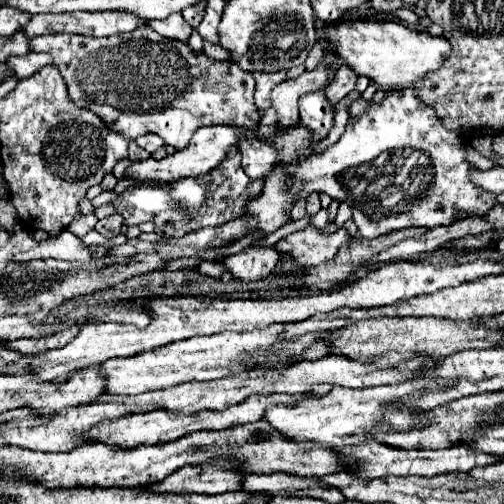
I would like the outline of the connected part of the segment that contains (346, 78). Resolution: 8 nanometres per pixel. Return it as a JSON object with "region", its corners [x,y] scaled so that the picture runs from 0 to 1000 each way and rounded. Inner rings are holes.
{"region":[[[679,129],[671,141],[667,141],[667,153],[655,161],[647,185],[651,185],[651,196],[659,200],[659,208],[667,208],[675,196],[683,196],[706,169],[706,157],[710,149],[690,133],[690,129]]]}

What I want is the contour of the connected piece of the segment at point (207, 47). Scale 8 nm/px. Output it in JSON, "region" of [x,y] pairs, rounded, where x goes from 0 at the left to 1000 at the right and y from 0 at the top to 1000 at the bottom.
{"region":[[[405,81],[405,97],[401,97],[401,105],[409,109],[409,113],[421,113],[421,117],[433,117],[433,121],[440,121],[440,117],[456,117],[452,113],[452,101],[440,93],[440,89],[425,89],[425,85],[413,85],[413,81]]]}

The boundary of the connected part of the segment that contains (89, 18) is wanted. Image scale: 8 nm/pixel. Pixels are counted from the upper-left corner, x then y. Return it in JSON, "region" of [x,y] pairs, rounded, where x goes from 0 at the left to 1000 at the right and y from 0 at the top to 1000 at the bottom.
{"region":[[[147,22],[147,26],[87,26],[63,30],[60,46],[48,54],[56,73],[91,69],[91,65],[155,65],[183,73],[218,73],[234,65],[254,65],[278,50],[290,50],[294,38],[270,34],[254,22]]]}

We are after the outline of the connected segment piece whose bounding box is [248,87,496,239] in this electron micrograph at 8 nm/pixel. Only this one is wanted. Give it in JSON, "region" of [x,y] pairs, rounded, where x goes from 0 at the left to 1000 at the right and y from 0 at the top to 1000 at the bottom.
{"region":[[[821,173],[790,177],[774,185],[758,204],[738,208],[726,228],[706,236],[706,248],[690,248],[683,268],[655,288],[639,304],[619,304],[595,323],[595,343],[587,351],[571,351],[556,331],[544,335],[540,347],[532,347],[524,383],[492,403],[492,423],[512,423],[516,431],[516,458],[540,462],[556,454],[571,438],[583,391],[591,383],[647,383],[659,395],[683,399],[698,411],[702,442],[710,450],[714,470],[742,474],[790,454],[810,450],[869,450],[869,446],[897,446],[913,423],[929,427],[964,427],[984,407],[984,387],[960,379],[956,371],[944,371],[933,355],[933,339],[940,335],[937,323],[925,315],[929,288],[921,276],[889,260],[877,244],[877,236],[865,228],[857,208],[845,208],[829,196]]]}

